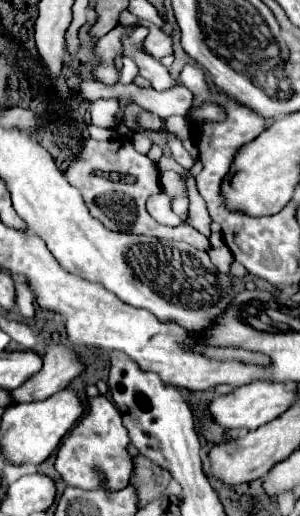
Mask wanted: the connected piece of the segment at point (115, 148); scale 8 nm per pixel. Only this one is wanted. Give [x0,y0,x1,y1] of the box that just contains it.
[65,138,209,250]

